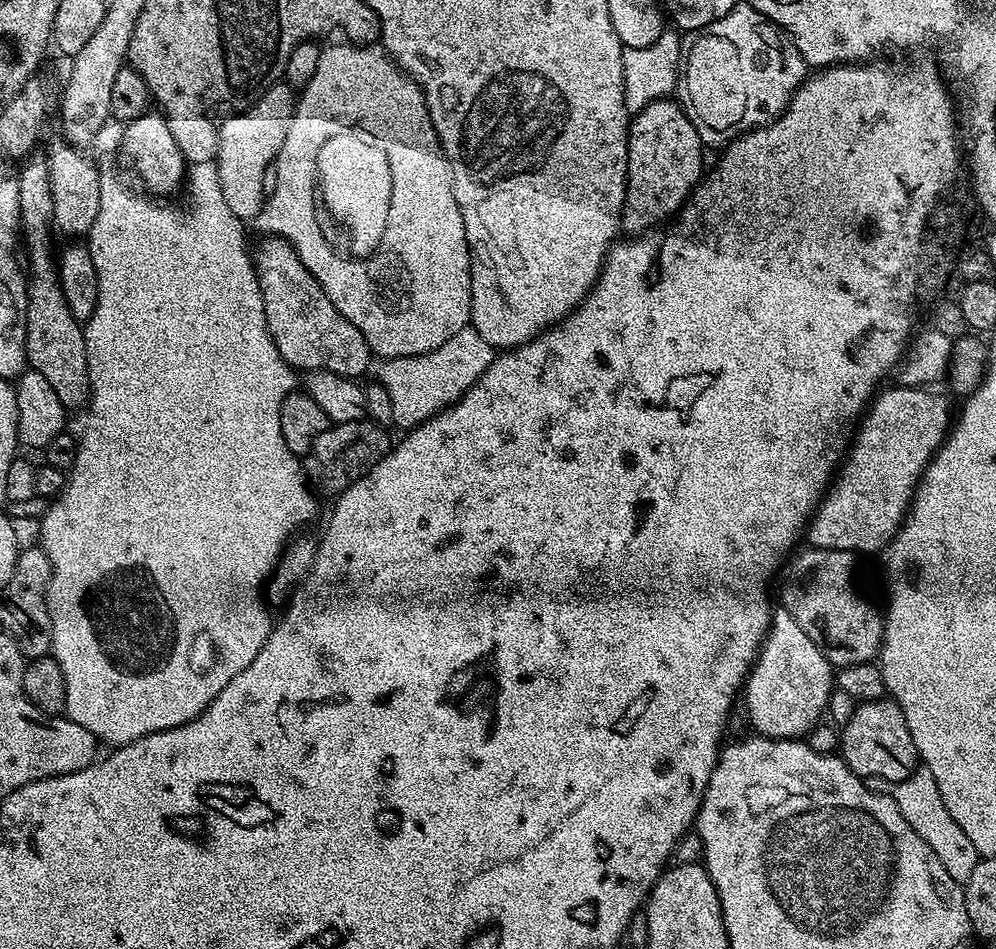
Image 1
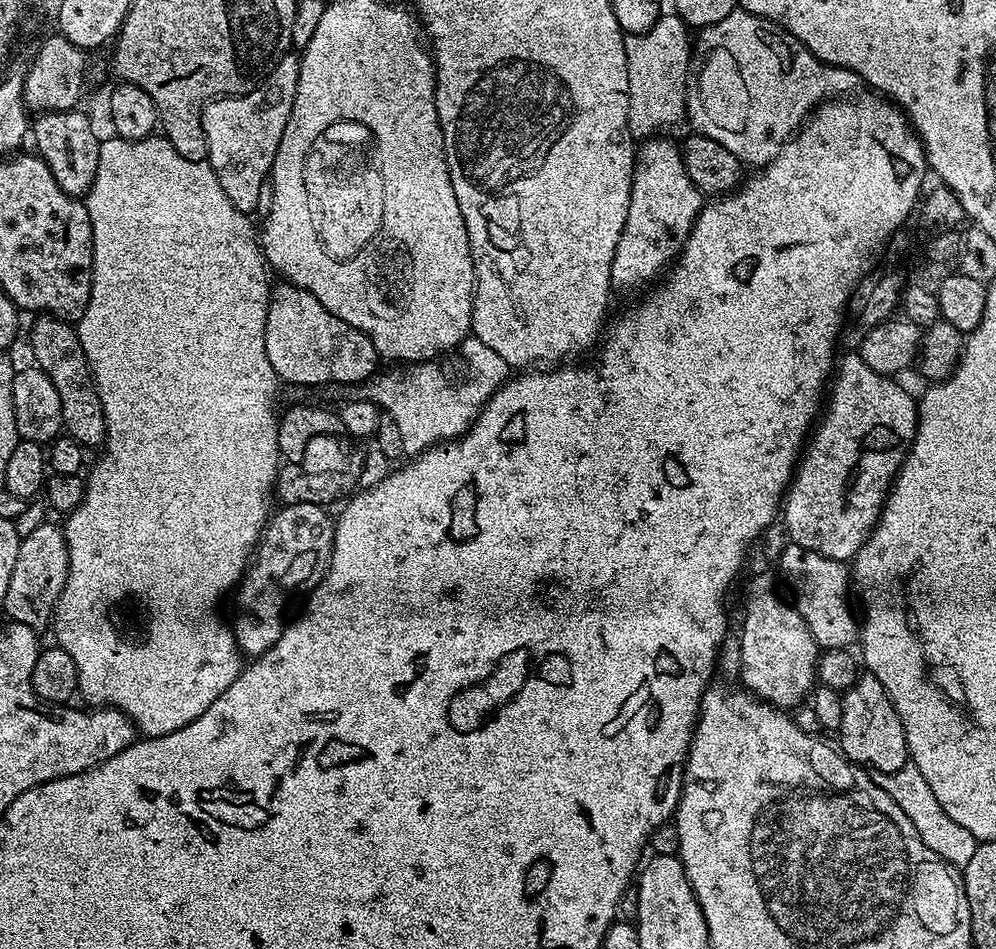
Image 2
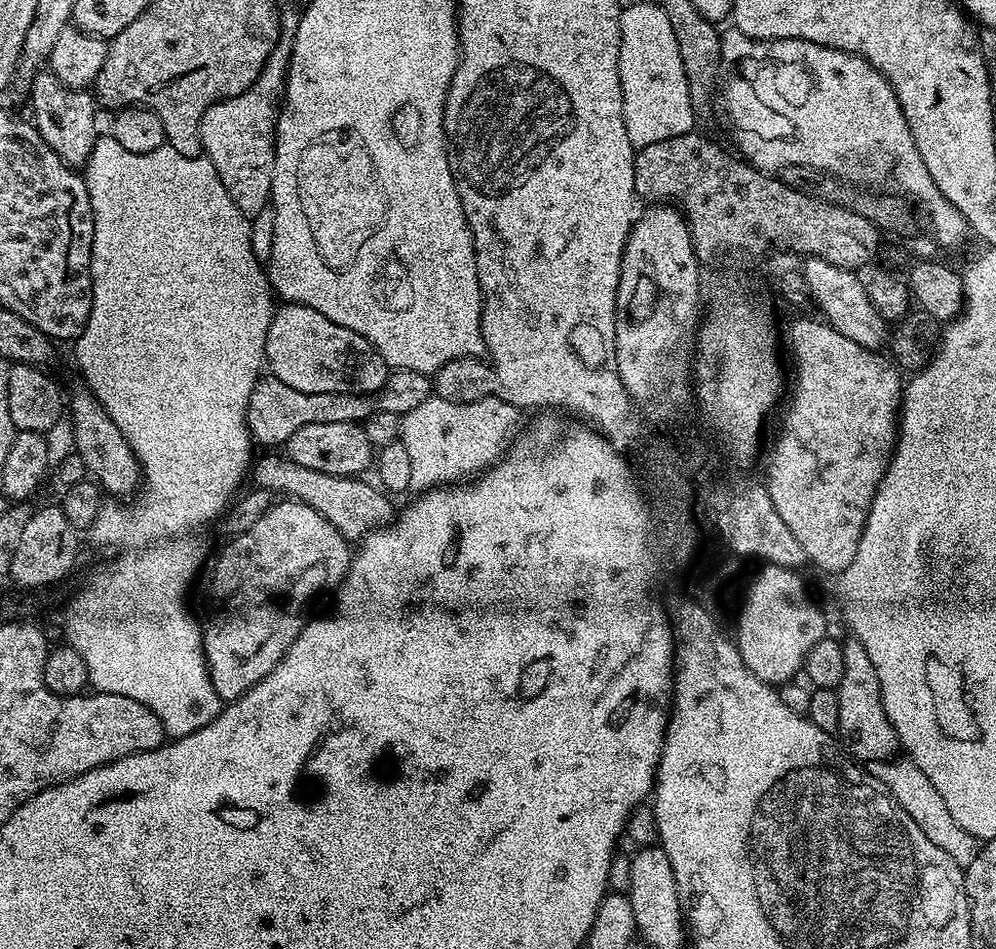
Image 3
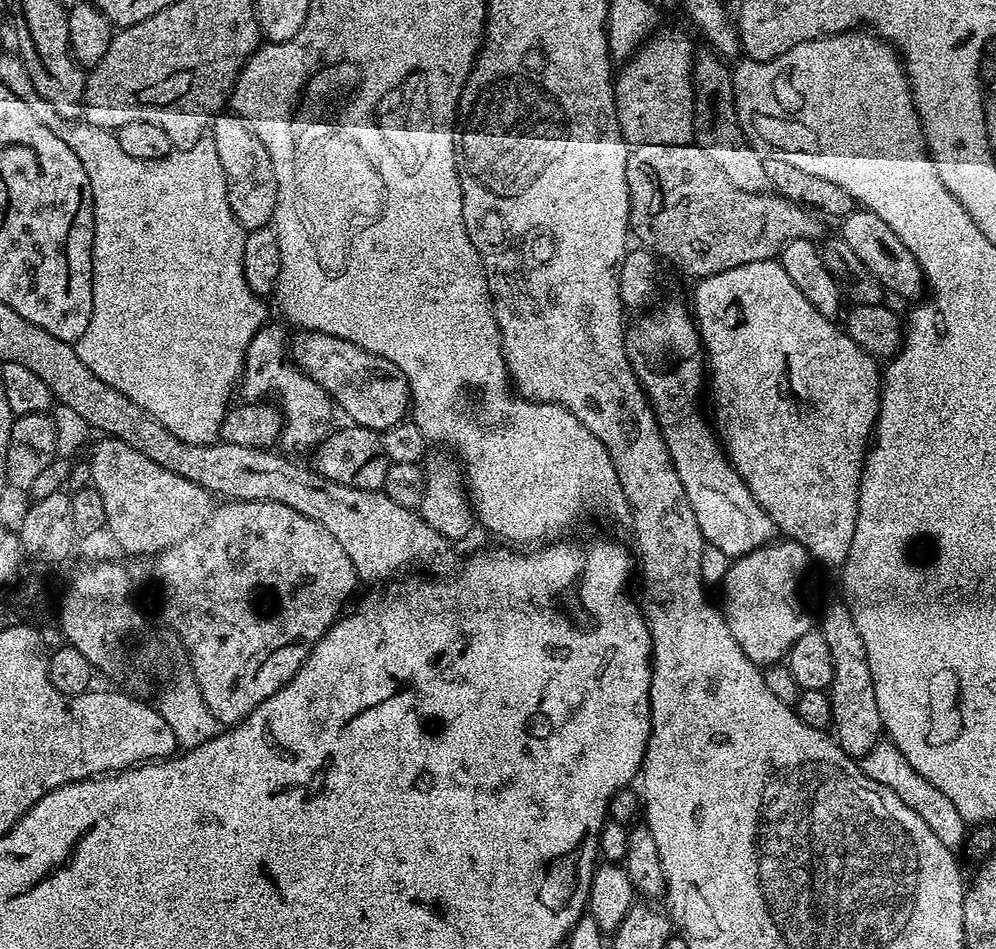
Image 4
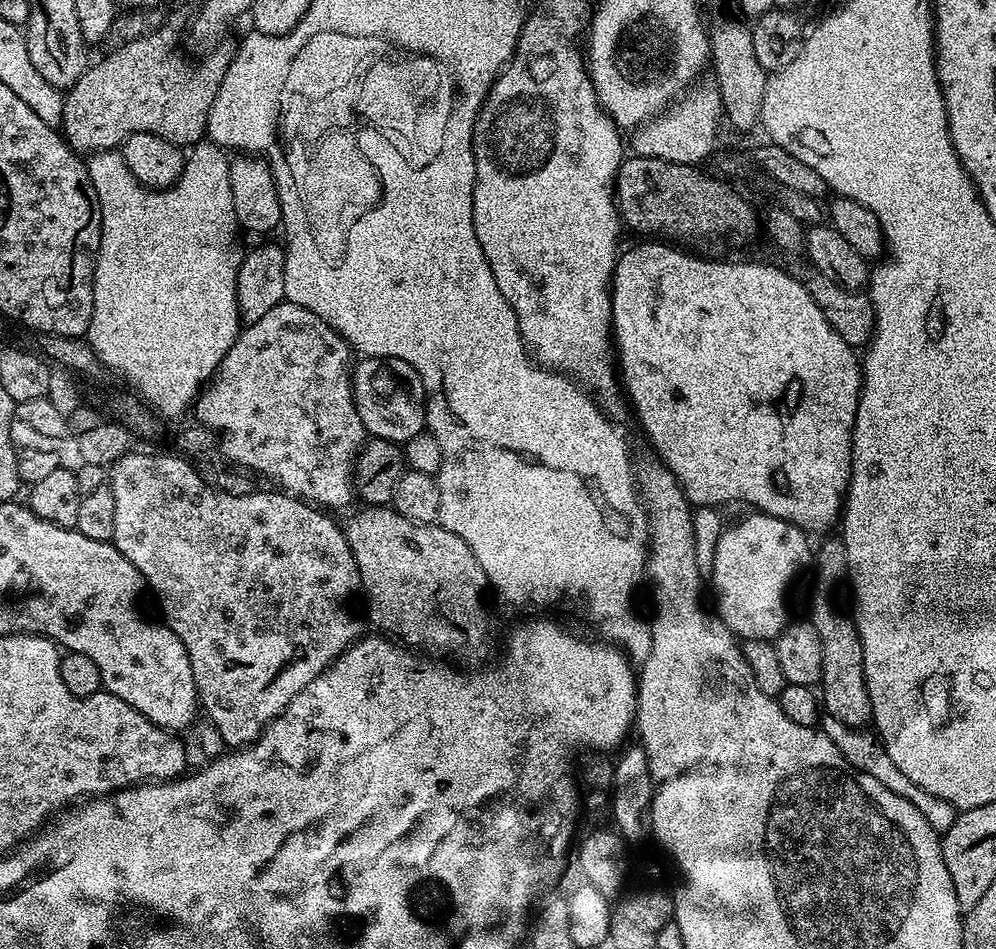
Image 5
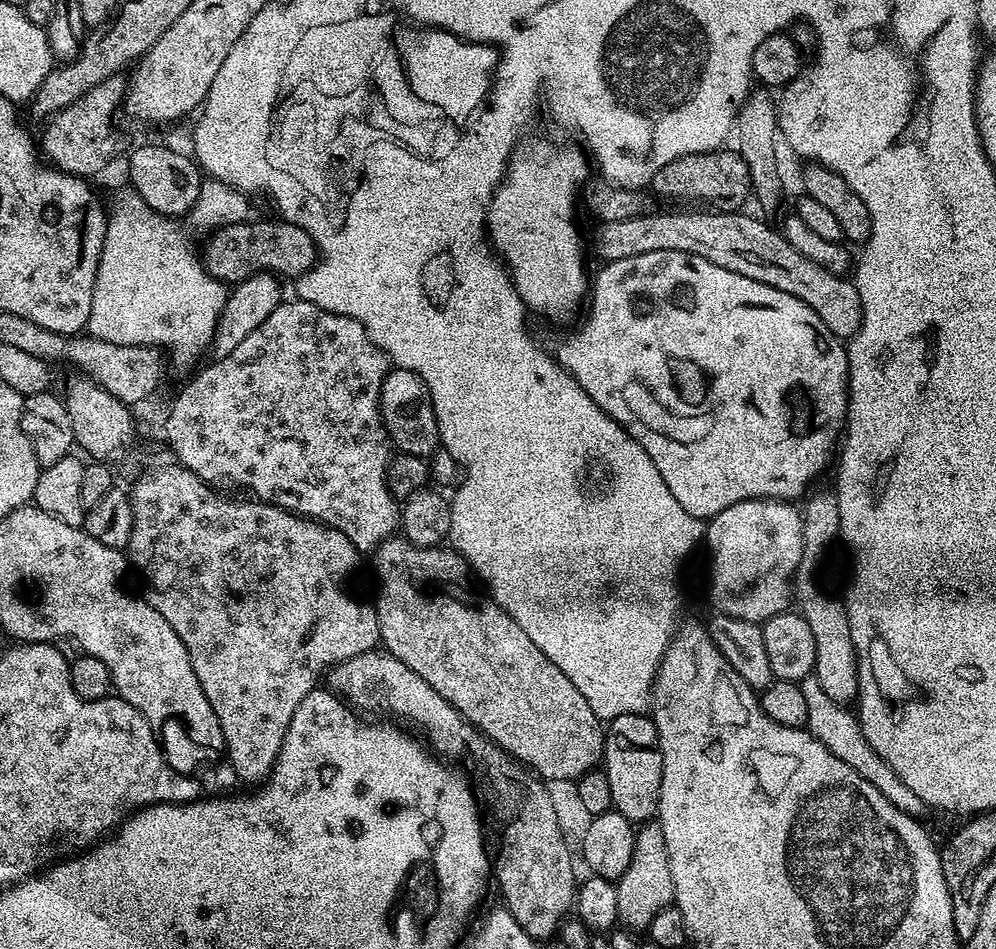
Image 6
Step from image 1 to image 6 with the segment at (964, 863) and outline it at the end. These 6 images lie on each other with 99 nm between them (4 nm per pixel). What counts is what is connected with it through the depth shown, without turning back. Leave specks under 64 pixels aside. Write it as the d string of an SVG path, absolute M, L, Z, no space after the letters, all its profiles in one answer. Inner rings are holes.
M814 674L799 681L799 685L806 698L807 731L811 732L814 738L818 738L818 742L822 742L822 746L826 746L826 750L830 750L830 754L834 754L834 758L842 758L842 762L846 762L846 766L850 766L850 770L862 774L862 778L866 778L866 782L870 782L870 786L874 786L874 790L878 790L878 794L882 794L882 798L894 802L894 806L898 806L898 810L917 818L923 817L926 805L922 802L922 798L918 798L918 794L914 794L914 790L910 790L910 786L906 786L906 782L902 782L902 778L898 778L898 774L894 774L894 770L890 770L890 766L886 766L882 754L878 754L878 750L874 750L874 746L870 746L870 742L866 742L860 729L857 713L849 710L843 704L834 702L834 698L828 697L823 692L822 686L818 686L818 678Z

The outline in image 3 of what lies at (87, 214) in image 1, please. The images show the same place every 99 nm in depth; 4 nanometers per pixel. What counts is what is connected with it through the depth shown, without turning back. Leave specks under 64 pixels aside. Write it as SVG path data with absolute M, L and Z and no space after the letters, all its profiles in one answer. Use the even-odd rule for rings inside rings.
M41 70L32 77L30 81L32 87L32 112L34 123L38 134L66 162L77 170L83 169L87 164L90 154L94 150L98 139L96 132L96 108L97 101L93 93L79 88L68 88L52 73L51 70Z

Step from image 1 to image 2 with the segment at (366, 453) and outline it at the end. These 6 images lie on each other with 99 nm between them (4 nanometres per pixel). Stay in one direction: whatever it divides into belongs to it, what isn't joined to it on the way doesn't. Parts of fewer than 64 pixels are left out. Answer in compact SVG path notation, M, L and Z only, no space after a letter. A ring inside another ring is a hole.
M339 435L315 436L306 442L306 451L299 464L285 463L278 473L278 496L284 504L318 504L329 506L335 500L351 497L361 487L364 456Z

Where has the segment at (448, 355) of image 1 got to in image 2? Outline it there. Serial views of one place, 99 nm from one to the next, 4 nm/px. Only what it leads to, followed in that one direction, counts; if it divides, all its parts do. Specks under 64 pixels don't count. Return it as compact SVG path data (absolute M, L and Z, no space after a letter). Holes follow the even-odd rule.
M469 336L460 347L460 354L472 379L453 385L433 361L411 365L406 374L393 378L390 374L377 373L361 384L353 385L352 392L358 401L370 401L394 419L401 435L405 455L417 456L435 444L447 442L464 435L479 416L484 404L505 383L510 369L504 358L481 342Z

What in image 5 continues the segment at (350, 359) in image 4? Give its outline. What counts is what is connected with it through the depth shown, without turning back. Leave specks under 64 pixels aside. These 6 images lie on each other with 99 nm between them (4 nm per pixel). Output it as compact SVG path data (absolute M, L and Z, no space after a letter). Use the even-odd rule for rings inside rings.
M366 356L355 361L352 374L352 397L369 437L389 440L401 446L425 431L424 387L422 378L398 358Z

